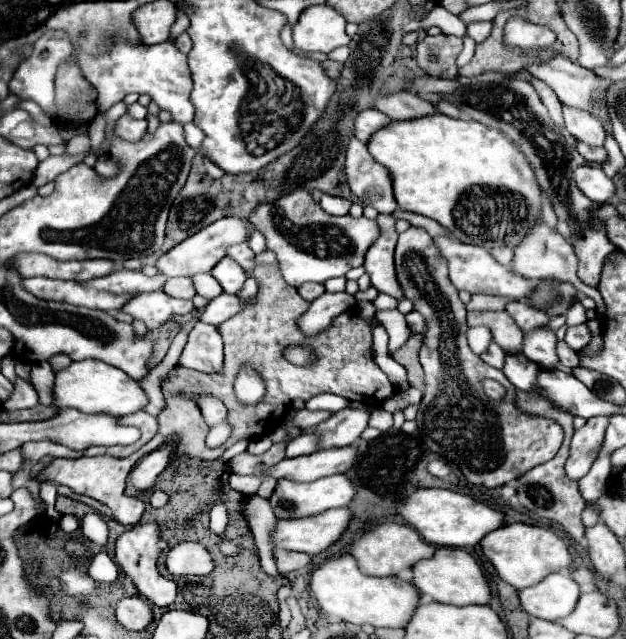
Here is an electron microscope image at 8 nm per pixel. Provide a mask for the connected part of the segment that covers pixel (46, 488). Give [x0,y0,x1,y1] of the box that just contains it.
[40,481,62,521]

